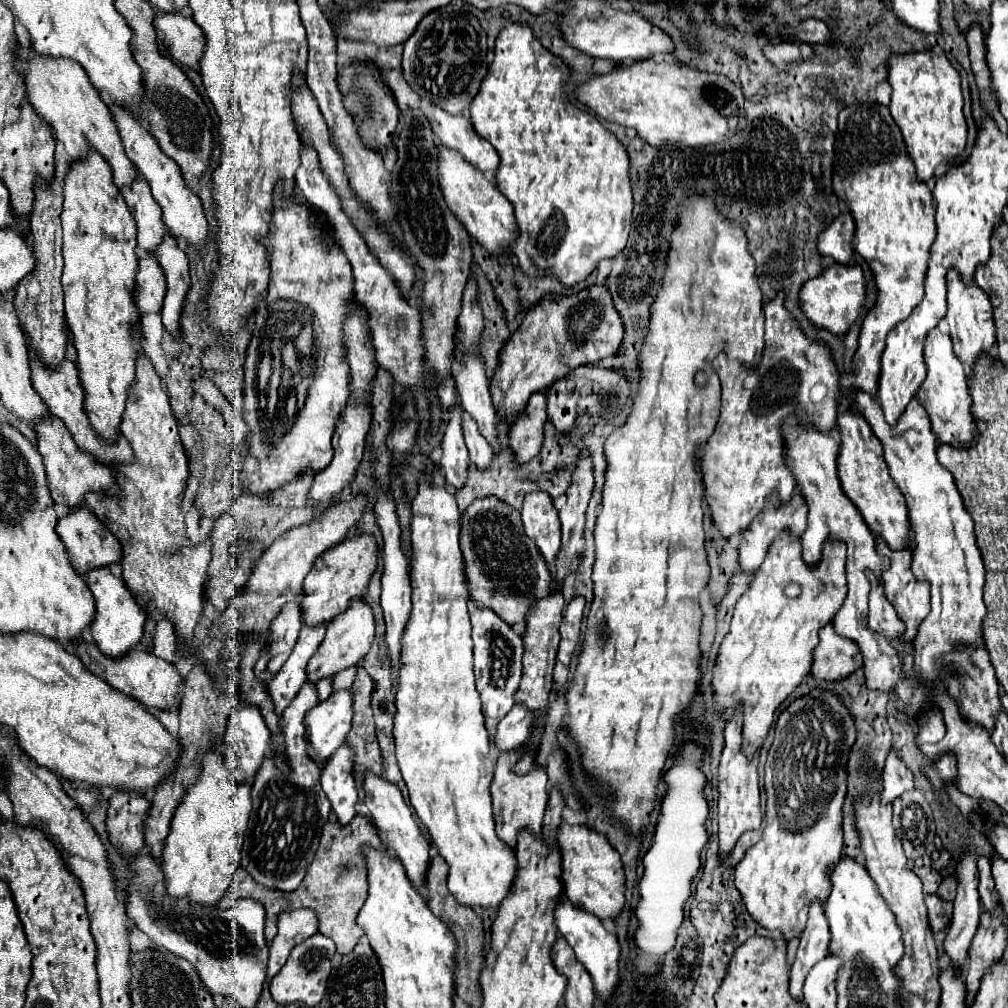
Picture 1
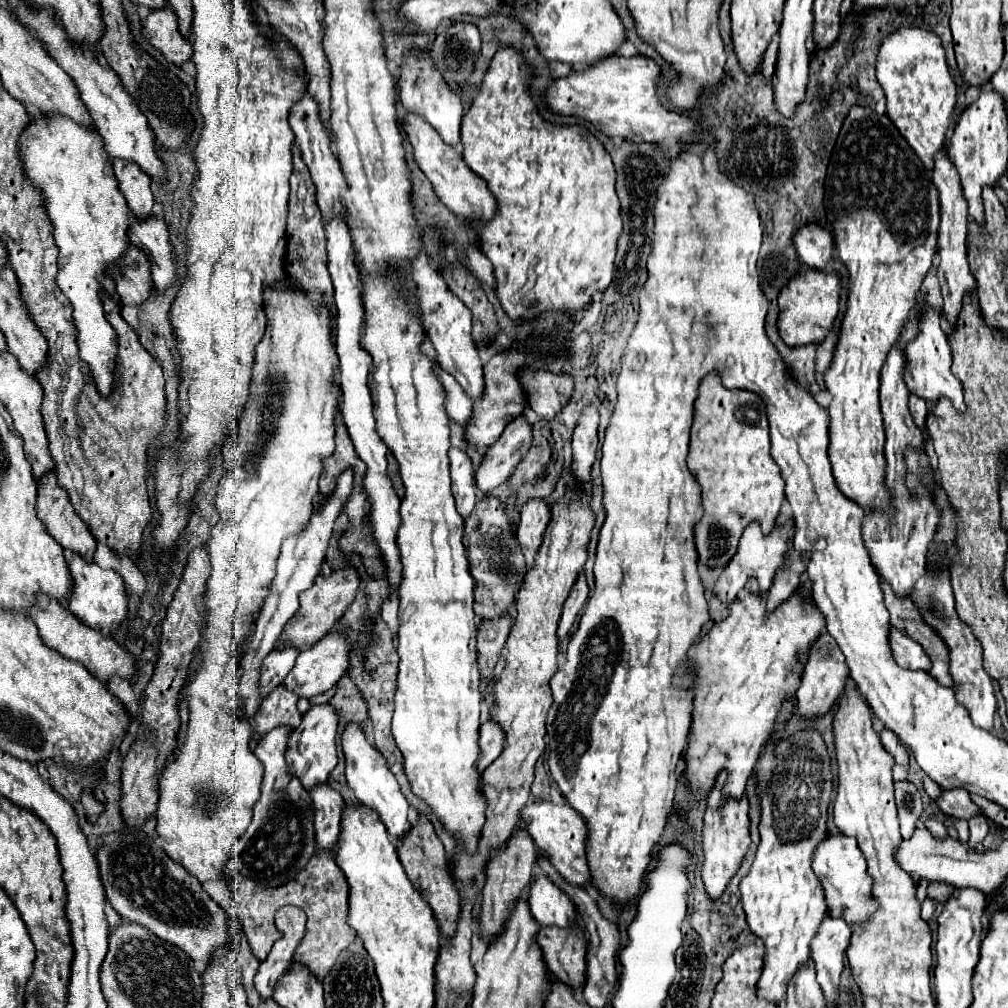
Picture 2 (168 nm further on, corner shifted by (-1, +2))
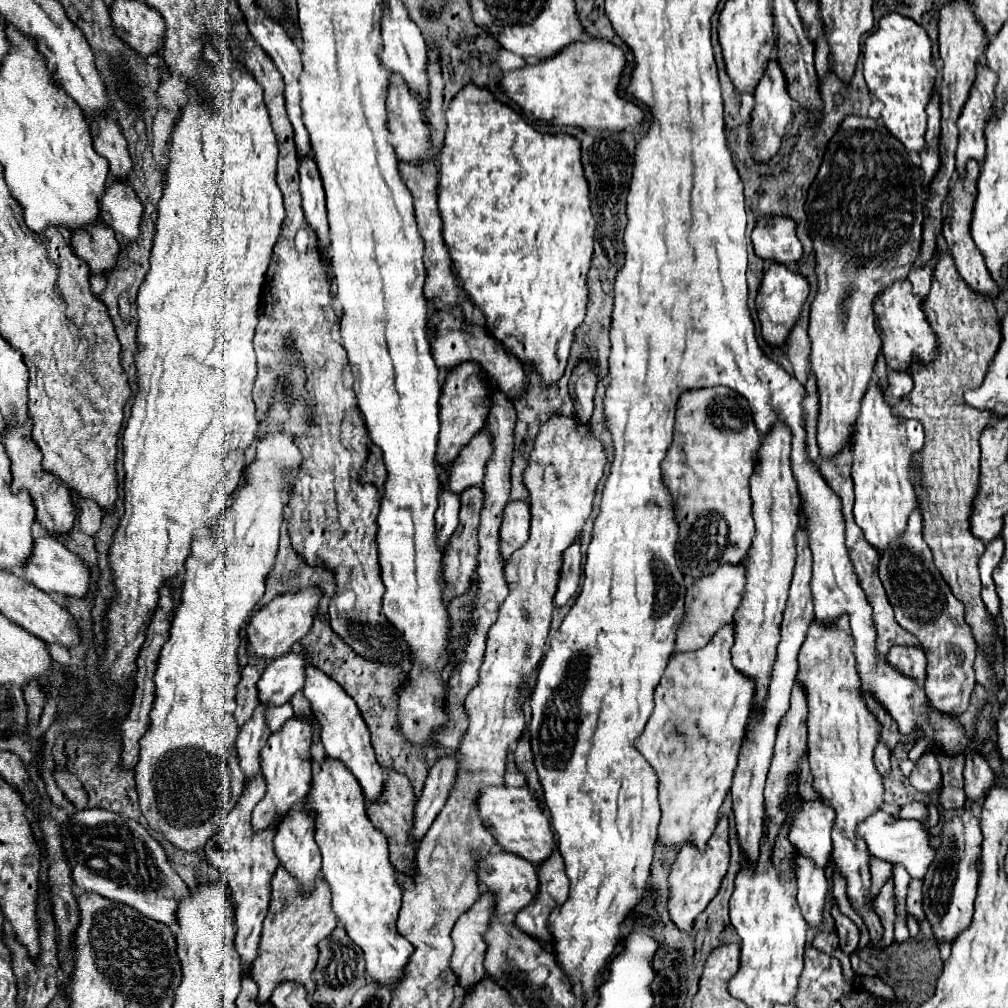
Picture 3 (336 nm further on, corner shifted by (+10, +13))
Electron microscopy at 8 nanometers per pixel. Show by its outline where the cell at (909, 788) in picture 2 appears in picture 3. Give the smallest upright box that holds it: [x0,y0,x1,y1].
[874,740,890,780]

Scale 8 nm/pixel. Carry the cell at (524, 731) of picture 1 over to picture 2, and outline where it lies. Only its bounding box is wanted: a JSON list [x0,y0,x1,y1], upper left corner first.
[477,723,503,775]

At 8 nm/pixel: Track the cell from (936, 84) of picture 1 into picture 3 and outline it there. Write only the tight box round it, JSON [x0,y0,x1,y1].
[864,12,936,152]

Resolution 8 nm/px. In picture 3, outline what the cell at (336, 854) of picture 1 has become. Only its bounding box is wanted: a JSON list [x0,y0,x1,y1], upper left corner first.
[252,866,338,1002]

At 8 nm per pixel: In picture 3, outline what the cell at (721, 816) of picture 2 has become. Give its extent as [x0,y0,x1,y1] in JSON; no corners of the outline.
[668,816,730,930]

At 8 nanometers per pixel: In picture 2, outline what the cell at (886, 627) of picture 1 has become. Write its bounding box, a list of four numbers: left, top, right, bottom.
[889,627,931,671]

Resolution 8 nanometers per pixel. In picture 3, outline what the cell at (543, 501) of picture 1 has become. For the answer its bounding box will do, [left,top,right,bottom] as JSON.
[500,500,530,560]

